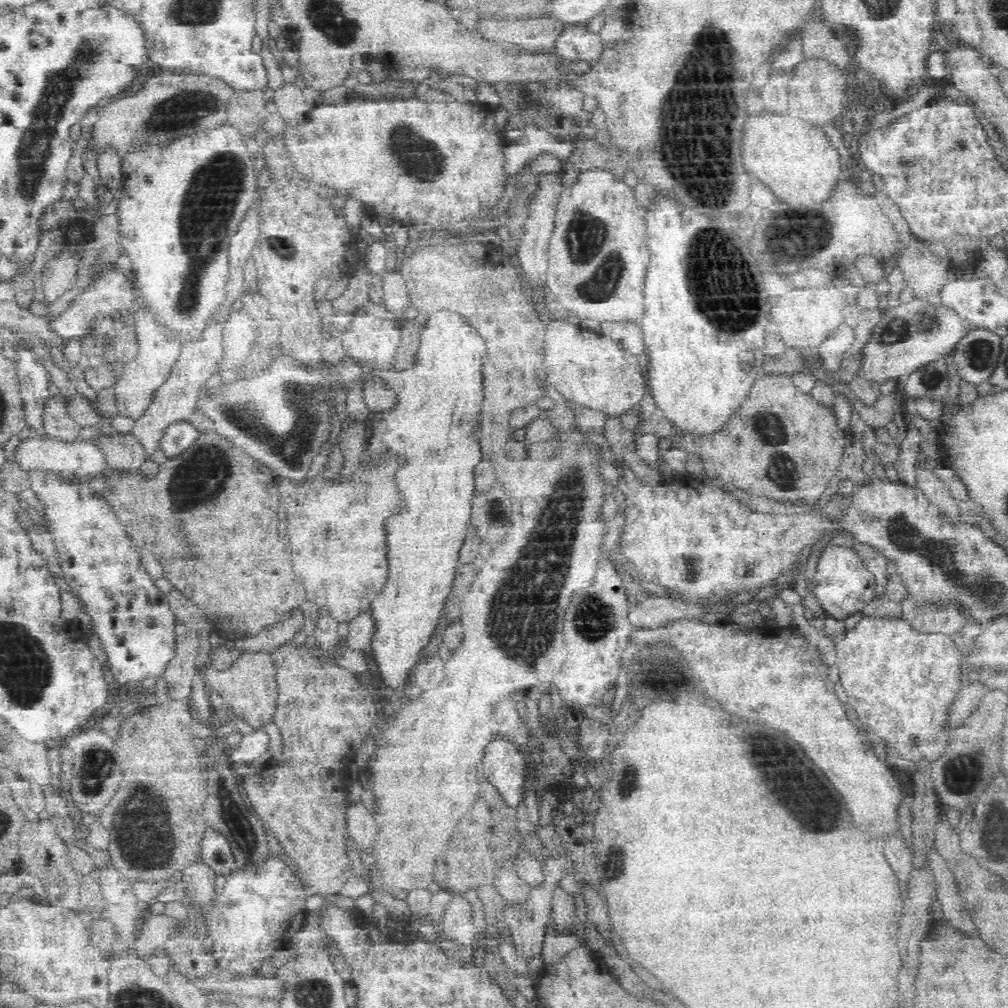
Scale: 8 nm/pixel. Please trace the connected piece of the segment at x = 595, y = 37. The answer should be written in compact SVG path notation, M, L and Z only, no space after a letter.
M584 23L569 24L556 40L556 54L565 61L586 60L592 65L606 48L599 34L588 31Z

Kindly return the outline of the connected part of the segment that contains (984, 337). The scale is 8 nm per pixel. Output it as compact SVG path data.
M971 329L955 346L955 366L962 380L971 385L987 382L996 366L1001 351L1001 336L988 329Z

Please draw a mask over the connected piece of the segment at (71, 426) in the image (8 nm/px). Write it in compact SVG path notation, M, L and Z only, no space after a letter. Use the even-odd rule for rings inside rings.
M60 394L49 395L44 413L47 436L64 443L79 442L81 427L69 416L67 402Z

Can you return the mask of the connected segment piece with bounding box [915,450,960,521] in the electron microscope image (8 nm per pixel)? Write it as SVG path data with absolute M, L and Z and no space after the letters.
M920 451L915 455L916 483L922 488L926 497L940 507L944 513L944 519L960 521L959 504L952 496L949 487L933 472L932 467L924 465L927 462L926 456Z

